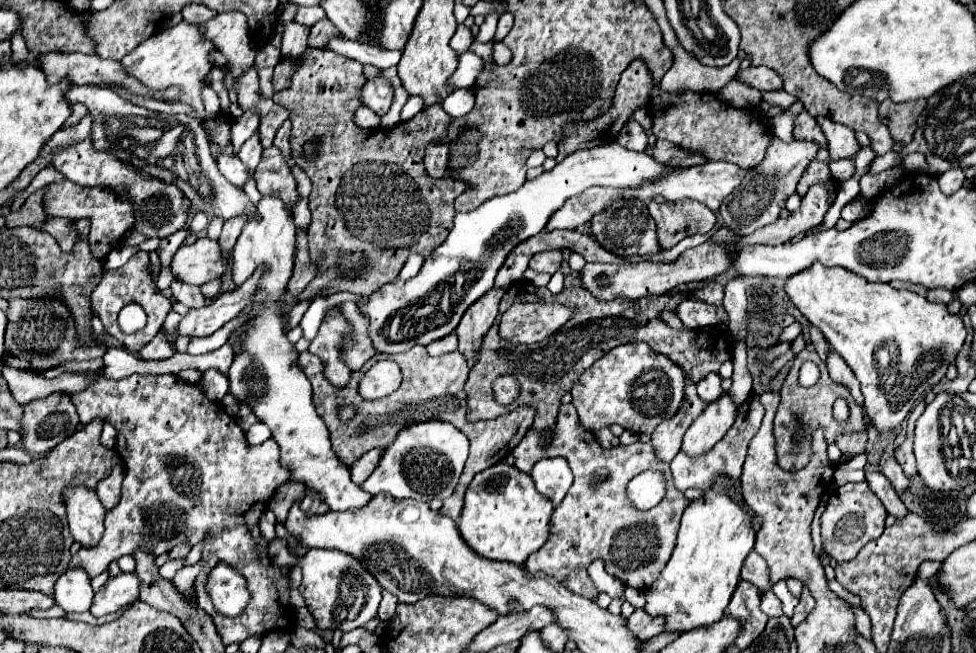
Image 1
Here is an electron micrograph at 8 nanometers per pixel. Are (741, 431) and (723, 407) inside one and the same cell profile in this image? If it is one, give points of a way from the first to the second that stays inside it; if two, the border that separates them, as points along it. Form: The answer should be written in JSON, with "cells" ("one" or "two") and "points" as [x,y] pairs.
{"cells":"two","points":[[681,451],[689,459],[699,459],[700,456],[712,451],[712,448],[732,427],[733,421],[735,421],[737,416],[738,407]]}

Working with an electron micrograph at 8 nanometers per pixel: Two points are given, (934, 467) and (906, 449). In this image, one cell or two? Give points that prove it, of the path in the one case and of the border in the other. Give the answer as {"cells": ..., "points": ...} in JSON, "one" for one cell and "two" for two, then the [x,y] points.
{"cells":"two","points":[[917,475],[918,469],[916,464],[916,456],[914,454],[914,430],[916,428],[916,420],[920,418],[922,412],[926,410],[927,406]]}

